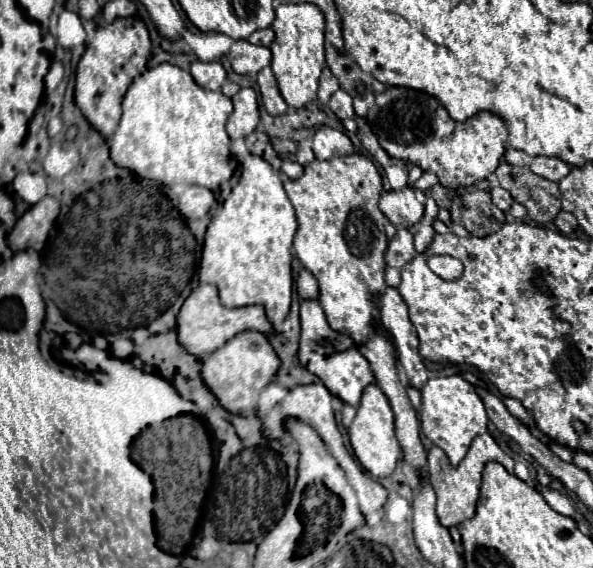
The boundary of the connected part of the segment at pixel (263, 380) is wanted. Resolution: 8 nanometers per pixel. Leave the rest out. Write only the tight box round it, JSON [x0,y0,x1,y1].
[201,331,281,413]

